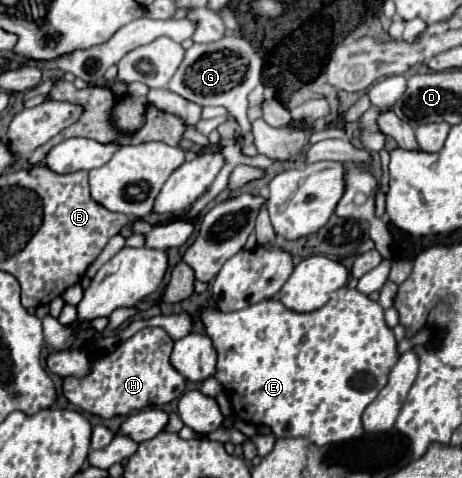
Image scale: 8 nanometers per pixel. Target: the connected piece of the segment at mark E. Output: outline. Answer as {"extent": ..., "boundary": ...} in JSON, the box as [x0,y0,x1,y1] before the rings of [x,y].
{"extent":[197,287,399,447],"boundary":[[[341,287],[337,289],[329,303],[317,311],[311,311],[311,313],[295,313],[291,309],[287,309],[279,299],[267,299],[267,301],[261,301],[261,303],[255,303],[247,309],[241,309],[241,311],[233,311],[233,313],[223,313],[219,311],[217,307],[201,307],[197,311],[197,317],[201,319],[203,327],[205,327],[205,333],[213,339],[213,345],[217,349],[217,373],[215,373],[215,379],[223,385],[225,393],[229,395],[231,399],[231,405],[233,405],[233,413],[235,417],[239,417],[241,421],[247,421],[247,423],[255,423],[255,425],[265,425],[271,429],[271,433],[275,437],[293,437],[293,439],[305,439],[309,441],[311,445],[317,445],[317,447],[325,447],[325,445],[331,445],[331,443],[343,443],[343,441],[351,441],[351,439],[359,439],[365,431],[363,431],[363,421],[361,421],[361,415],[363,411],[367,409],[367,405],[379,395],[379,391],[387,385],[387,377],[389,377],[389,371],[393,369],[393,365],[397,363],[399,359],[399,351],[397,351],[397,341],[393,337],[393,329],[385,323],[385,317],[383,317],[383,307],[375,301],[371,301],[367,295],[359,293],[357,289],[349,289],[349,287]]]}

